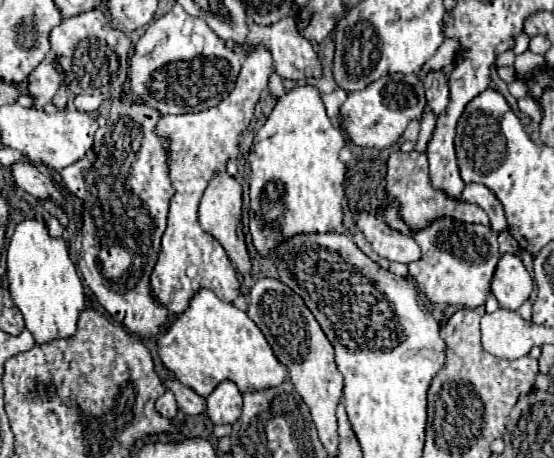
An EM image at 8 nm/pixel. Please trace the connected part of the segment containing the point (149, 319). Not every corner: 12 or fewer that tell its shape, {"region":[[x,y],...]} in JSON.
{"region":[[112,100],[94,160],[60,170],[84,200],[78,268],[132,334],[168,310],[150,288],[170,138]]}

